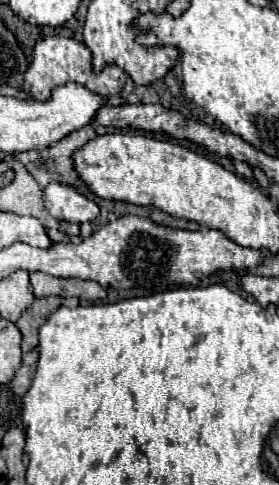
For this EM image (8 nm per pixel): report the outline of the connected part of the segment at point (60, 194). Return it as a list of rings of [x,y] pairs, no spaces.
[[[51,182],[45,188],[45,208],[57,220],[67,222],[91,222],[99,216],[99,206],[83,196],[75,186]]]

